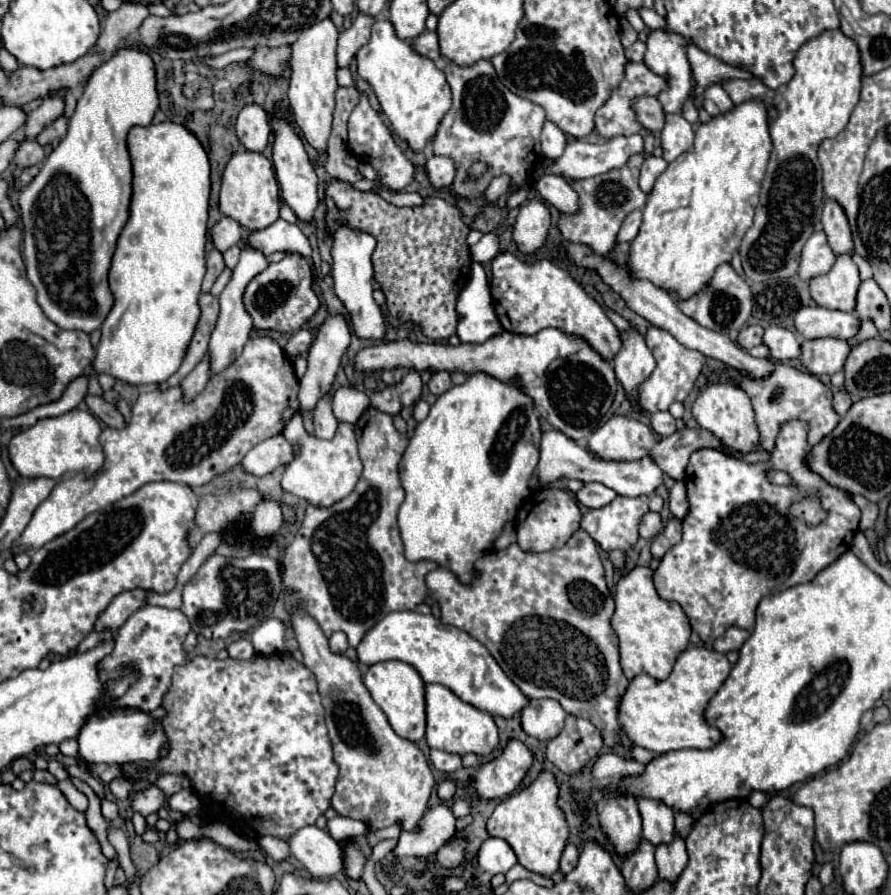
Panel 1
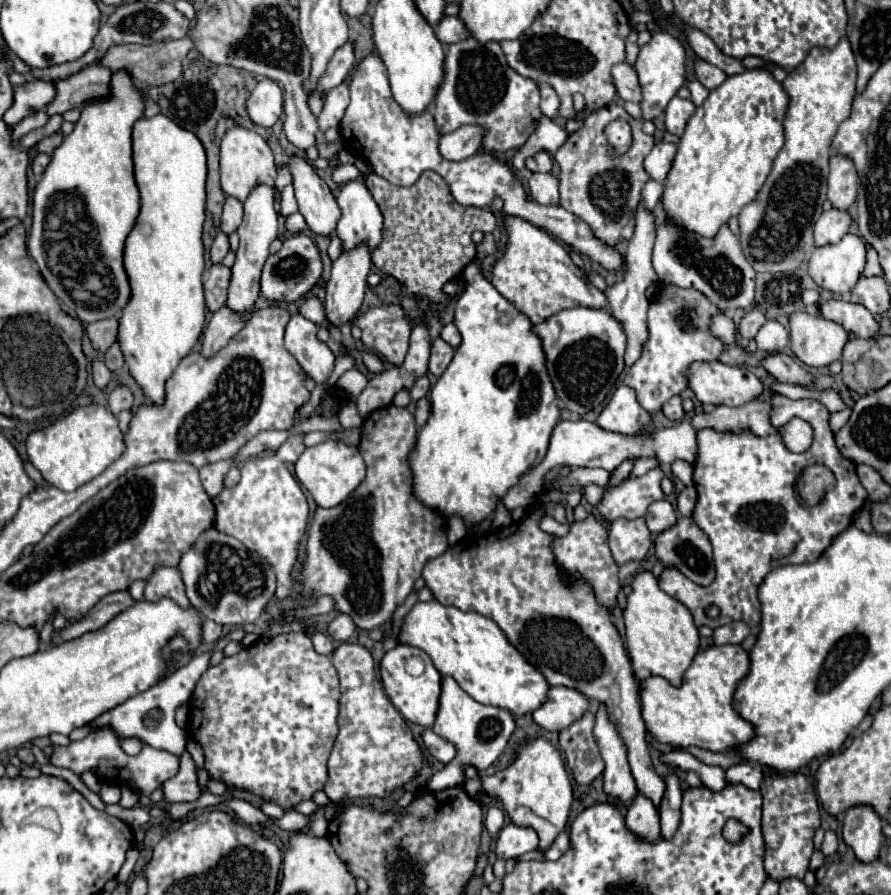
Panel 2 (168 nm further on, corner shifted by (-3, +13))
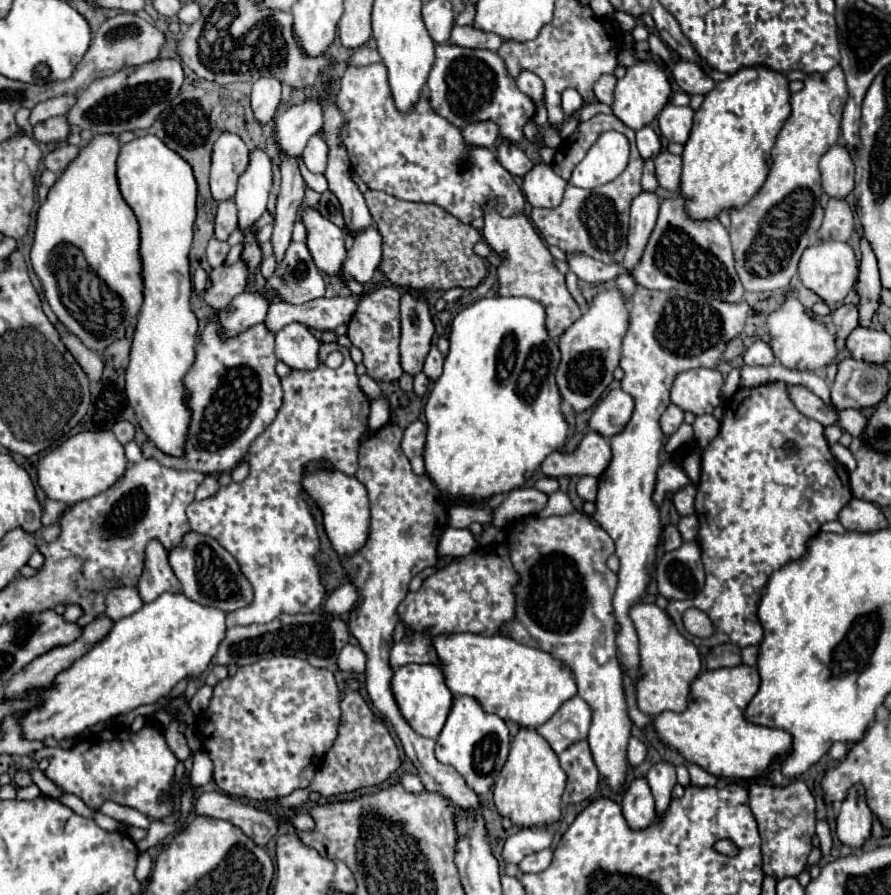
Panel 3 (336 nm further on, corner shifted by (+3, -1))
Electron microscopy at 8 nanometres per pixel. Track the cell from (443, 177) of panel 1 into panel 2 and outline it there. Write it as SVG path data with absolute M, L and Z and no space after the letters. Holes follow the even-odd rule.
M465 124L453 130L451 134L443 134L439 142L441 156L447 160L465 160L473 156L481 148L485 128L479 124Z

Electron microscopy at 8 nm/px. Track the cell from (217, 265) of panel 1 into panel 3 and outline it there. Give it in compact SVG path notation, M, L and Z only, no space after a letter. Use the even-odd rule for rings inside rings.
M213 238L213 240L209 242L209 246L207 246L207 260L209 260L211 268L221 266L223 260L225 260L225 256L227 256L227 252L229 252L229 244Z

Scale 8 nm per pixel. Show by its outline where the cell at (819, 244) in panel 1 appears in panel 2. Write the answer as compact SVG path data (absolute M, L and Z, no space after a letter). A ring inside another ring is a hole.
M831 208L831 210L823 212L815 224L815 244L823 246L823 244L839 242L849 232L851 222L853 222L853 218L849 216L847 210Z

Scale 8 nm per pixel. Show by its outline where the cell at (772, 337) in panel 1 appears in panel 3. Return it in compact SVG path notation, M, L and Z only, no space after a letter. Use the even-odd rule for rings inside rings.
M757 340L745 350L743 360L747 366L769 366L775 362L775 354L765 340Z

